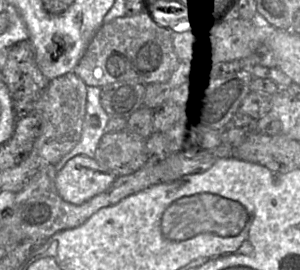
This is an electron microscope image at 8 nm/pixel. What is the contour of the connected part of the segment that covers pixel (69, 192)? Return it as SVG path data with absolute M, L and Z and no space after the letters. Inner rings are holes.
M78 155L57 172L56 188L63 200L81 205L107 190L116 178L110 169L100 166L94 158Z

